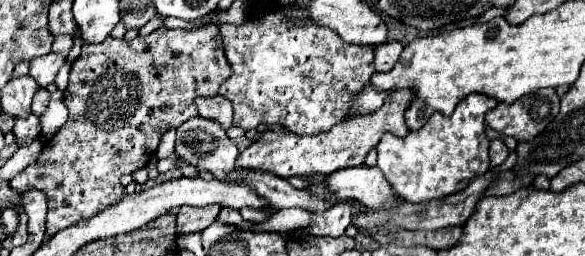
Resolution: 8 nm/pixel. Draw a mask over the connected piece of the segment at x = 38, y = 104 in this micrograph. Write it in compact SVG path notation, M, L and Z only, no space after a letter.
M40 88L40 92L34 96L32 112L34 112L34 114L38 114L38 116L42 116L42 112L44 112L44 110L46 110L46 106L48 106L48 102L50 102L50 94L42 94L42 88Z

